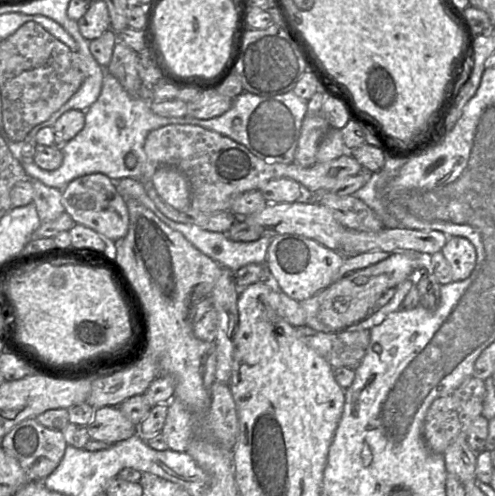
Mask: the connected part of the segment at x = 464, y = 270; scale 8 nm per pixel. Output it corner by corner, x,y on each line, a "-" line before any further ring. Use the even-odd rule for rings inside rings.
459,236
448,237
441,252
450,265
453,281
463,281
471,275
477,255
475,247
468,239

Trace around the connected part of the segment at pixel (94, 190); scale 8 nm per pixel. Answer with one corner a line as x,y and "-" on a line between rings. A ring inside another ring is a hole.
91,173
70,181
62,193
64,210
75,223
89,227
104,238
123,238
129,228
129,213
125,199
116,189
115,182
103,173

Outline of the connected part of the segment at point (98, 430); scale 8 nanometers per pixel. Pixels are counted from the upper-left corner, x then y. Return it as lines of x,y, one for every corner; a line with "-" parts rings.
103,406
95,410
92,421
87,425
92,440
116,443
125,440
138,432
138,425
128,419
118,406

